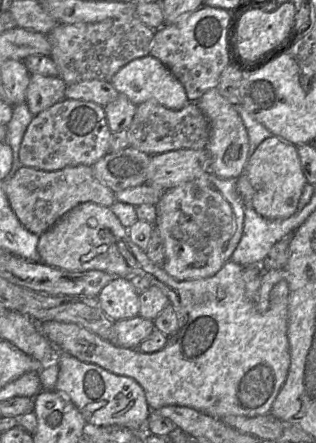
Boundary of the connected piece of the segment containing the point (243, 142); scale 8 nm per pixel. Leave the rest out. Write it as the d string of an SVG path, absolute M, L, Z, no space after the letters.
M217 88L205 92L196 104L210 124L210 139L207 145L210 171L220 178L236 181L244 173L249 159L249 136L242 118L234 105L228 102Z

